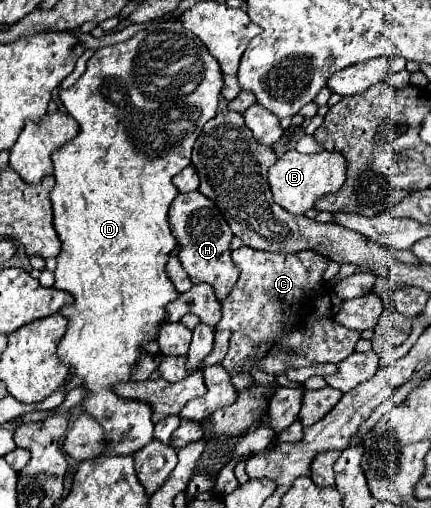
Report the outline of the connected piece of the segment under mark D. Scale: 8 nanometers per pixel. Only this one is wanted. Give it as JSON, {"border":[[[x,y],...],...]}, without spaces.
{"border":[[[170,20],[170,34],[168,34],[168,26],[154,26],[154,28],[148,28],[134,34],[130,40],[126,42],[120,42],[120,44],[114,44],[114,46],[106,46],[106,48],[100,48],[94,52],[94,56],[88,60],[88,66],[86,66],[86,72],[78,78],[78,82],[66,90],[60,90],[60,100],[64,104],[64,108],[68,110],[68,114],[78,122],[80,126],[80,132],[76,138],[72,138],[70,142],[66,142],[66,146],[62,144],[58,150],[52,152],[52,162],[54,162],[54,180],[56,180],[56,186],[54,190],[50,192],[50,200],[52,200],[52,210],[54,210],[54,230],[62,242],[62,248],[60,248],[60,254],[56,256],[56,270],[54,270],[54,276],[56,276],[56,282],[54,282],[54,288],[58,290],[64,290],[68,294],[72,294],[74,302],[72,304],[66,304],[60,312],[70,320],[68,322],[68,328],[66,328],[66,334],[62,338],[62,342],[58,344],[58,356],[62,358],[62,362],[66,362],[76,376],[84,378],[84,384],[86,384],[86,390],[88,390],[88,396],[84,400],[84,410],[90,412],[90,416],[94,416],[98,420],[98,424],[104,428],[106,432],[106,454],[104,456],[110,456],[108,452],[112,454],[134,454],[136,450],[140,450],[142,446],[146,446],[152,438],[154,438],[154,424],[150,422],[150,408],[144,404],[144,402],[134,402],[134,400],[124,400],[124,398],[118,398],[112,390],[112,384],[114,382],[120,382],[120,380],[132,380],[132,372],[134,372],[134,366],[136,362],[146,356],[144,350],[140,348],[144,342],[152,342],[156,340],[156,334],[160,330],[160,326],[166,322],[166,304],[172,302],[174,298],[178,298],[178,292],[174,290],[174,284],[170,282],[170,278],[166,276],[166,262],[170,258],[170,250],[176,248],[176,242],[174,242],[174,236],[170,232],[170,226],[168,226],[168,208],[170,208],[170,202],[178,196],[178,190],[174,190],[172,186],[172,178],[182,172],[188,164],[190,164],[190,154],[192,154],[192,146],[198,138],[198,134],[202,132],[202,126],[216,116],[216,108],[218,108],[218,98],[220,98],[220,90],[222,90],[222,70],[216,62],[216,58],[208,52],[208,48],[198,40],[198,36],[194,34],[186,34],[184,36],[184,28],[178,20]]]}

